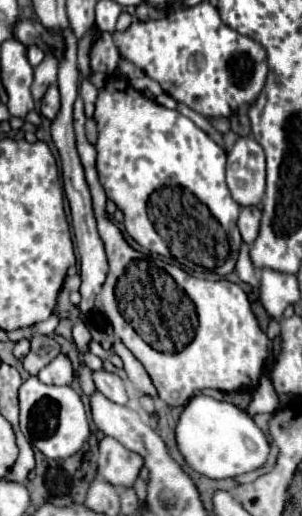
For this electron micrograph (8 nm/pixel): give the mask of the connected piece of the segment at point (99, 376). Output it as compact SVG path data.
M95 371L93 381L99 393L103 393L107 399L111 399L117 405L127 405L127 393L125 393L125 383L119 375L109 373L109 371Z

